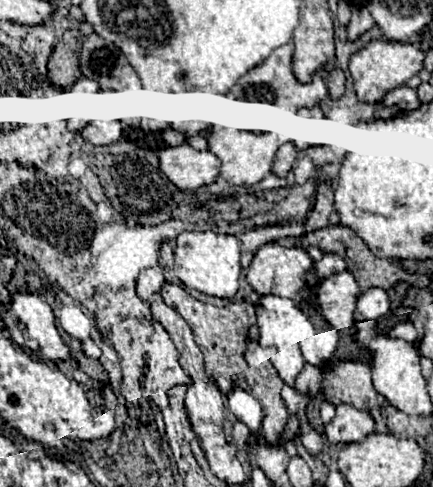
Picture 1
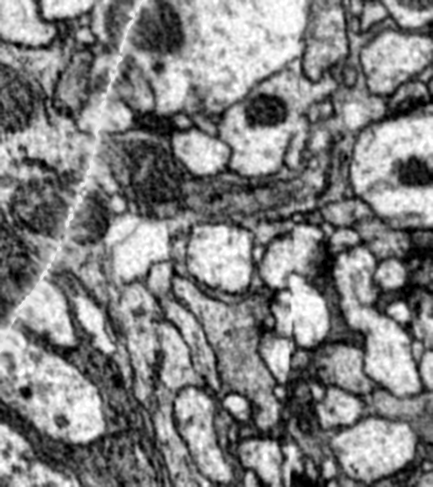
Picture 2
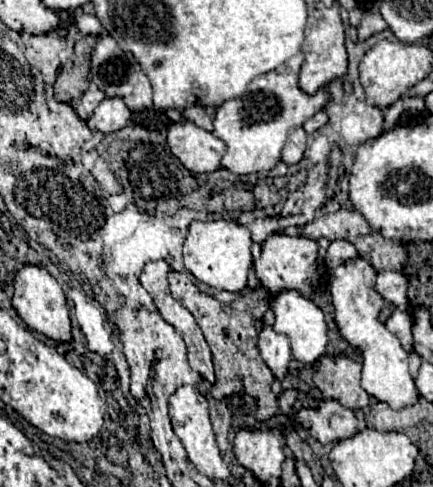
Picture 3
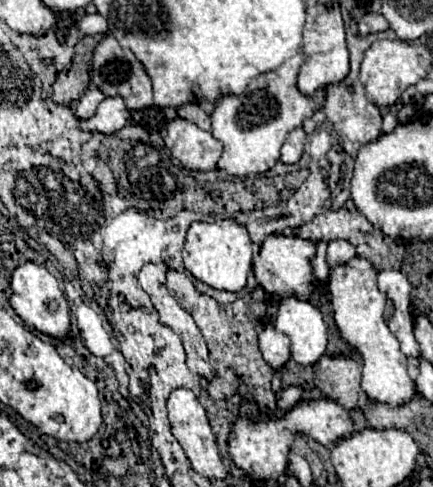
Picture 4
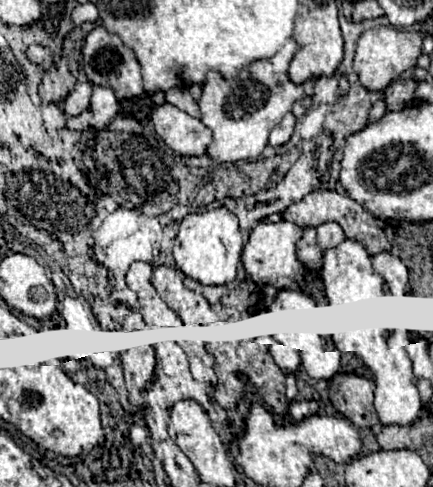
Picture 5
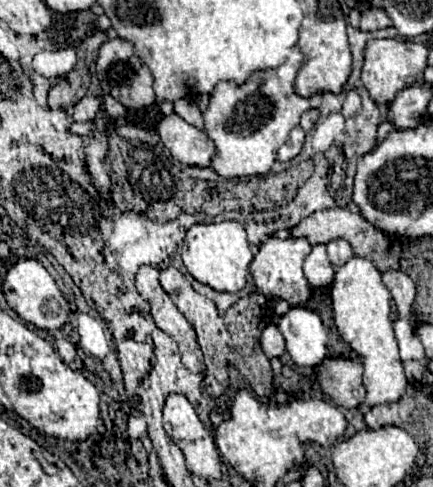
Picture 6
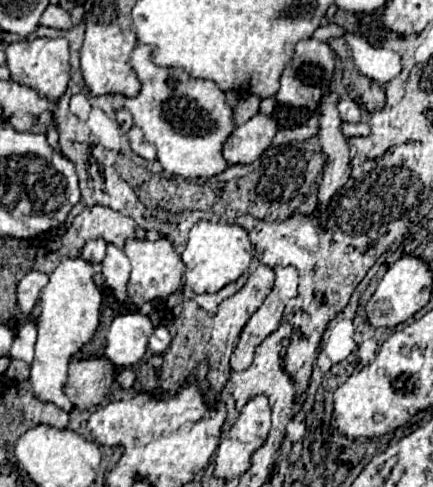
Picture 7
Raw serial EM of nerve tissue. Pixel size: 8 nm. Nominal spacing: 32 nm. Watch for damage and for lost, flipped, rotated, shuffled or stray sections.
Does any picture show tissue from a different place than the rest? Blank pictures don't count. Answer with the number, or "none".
none

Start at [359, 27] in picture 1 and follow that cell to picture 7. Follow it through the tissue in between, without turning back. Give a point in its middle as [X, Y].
[55, 17]

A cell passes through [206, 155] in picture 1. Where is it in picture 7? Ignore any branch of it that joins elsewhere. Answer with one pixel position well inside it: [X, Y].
[248, 142]

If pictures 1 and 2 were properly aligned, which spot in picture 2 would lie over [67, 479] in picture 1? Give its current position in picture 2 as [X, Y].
[58, 482]

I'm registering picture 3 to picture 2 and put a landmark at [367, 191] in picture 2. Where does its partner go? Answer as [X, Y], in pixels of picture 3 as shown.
[365, 204]

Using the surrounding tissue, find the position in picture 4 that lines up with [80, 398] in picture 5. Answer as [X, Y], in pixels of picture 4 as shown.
[79, 385]

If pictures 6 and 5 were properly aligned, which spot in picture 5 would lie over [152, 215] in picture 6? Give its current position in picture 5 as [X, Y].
[146, 210]

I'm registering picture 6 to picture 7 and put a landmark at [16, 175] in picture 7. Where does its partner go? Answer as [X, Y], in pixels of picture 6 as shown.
[416, 175]

